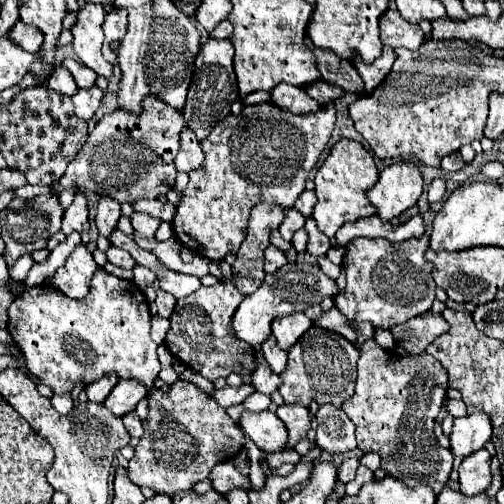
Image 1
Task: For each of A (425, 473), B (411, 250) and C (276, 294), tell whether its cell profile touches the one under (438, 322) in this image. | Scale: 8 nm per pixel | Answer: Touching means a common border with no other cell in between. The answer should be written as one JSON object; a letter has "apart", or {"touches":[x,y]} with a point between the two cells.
{"A":{"touches":[418,353]},"B":{"touches":[409,319]},"C":"apart"}

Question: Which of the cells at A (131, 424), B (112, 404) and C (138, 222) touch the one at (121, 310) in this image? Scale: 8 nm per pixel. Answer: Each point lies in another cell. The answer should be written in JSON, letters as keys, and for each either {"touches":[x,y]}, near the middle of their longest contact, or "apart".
{"A":"apart","B":{"touches":[138,380]},"C":"apart"}

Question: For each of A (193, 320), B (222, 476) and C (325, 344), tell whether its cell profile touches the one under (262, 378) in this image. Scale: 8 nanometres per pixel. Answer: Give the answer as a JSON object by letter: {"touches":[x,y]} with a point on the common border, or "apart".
{"A":{"touches":[254,370]},"B":"apart","C":{"touches":[281,382]}}

